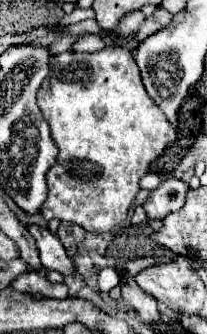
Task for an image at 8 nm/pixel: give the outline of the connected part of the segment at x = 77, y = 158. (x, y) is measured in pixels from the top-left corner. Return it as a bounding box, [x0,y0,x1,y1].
[37,46,177,232]

